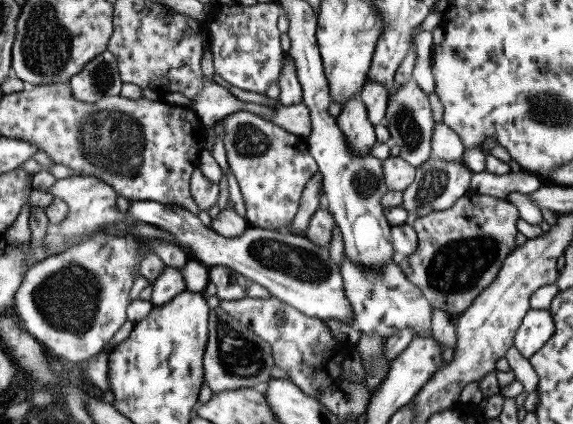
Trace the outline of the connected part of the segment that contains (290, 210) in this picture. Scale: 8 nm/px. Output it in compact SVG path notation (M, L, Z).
M246 111L221 119L226 162L235 176L249 226L276 231L296 214L299 198L309 178L317 171L306 137L290 134L270 121Z

